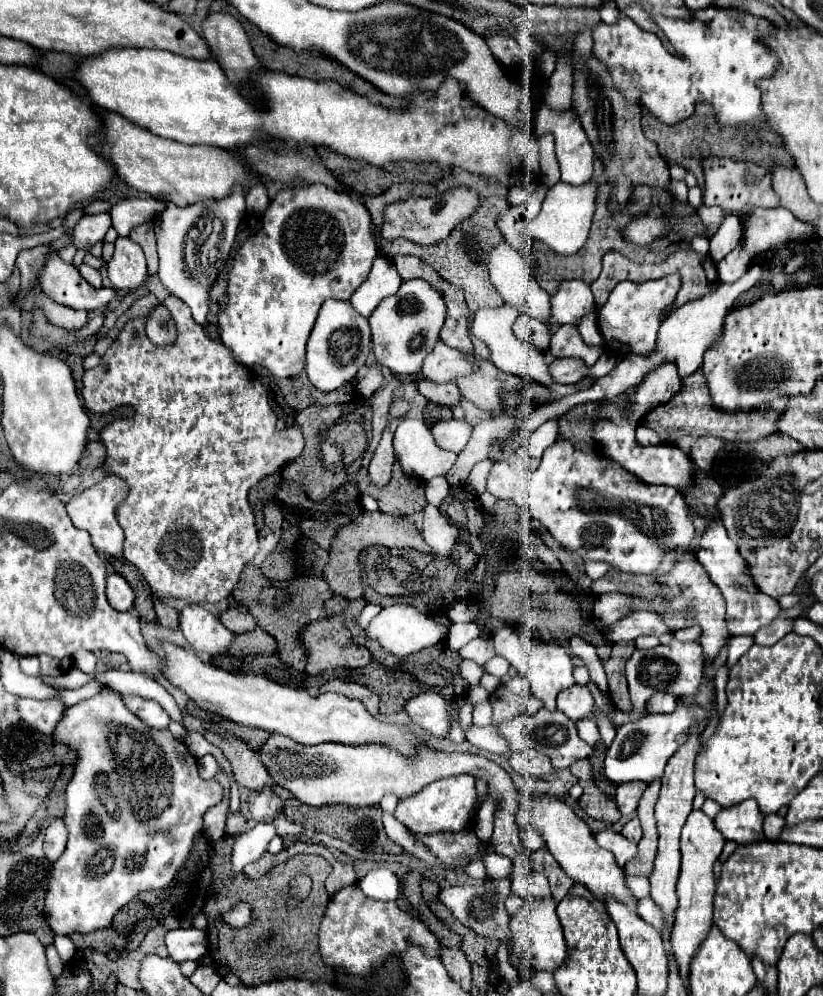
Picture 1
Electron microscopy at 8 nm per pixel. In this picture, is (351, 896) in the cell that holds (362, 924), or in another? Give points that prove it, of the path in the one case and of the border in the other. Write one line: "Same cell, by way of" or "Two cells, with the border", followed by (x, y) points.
Same cell, by way of (355, 919)

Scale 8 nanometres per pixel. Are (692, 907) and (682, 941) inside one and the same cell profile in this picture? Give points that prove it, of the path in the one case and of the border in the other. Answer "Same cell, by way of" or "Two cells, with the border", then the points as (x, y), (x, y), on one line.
Same cell, by way of (691, 924)

